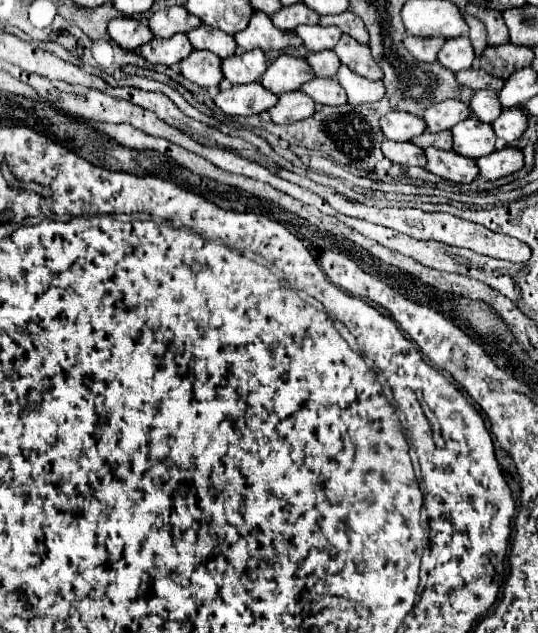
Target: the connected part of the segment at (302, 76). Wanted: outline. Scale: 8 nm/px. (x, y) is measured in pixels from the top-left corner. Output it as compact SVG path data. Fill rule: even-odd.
M280 55L268 65L260 83L272 93L280 95L286 91L300 89L300 85L310 79L314 79L314 71L310 71L310 65L304 59L292 55Z

